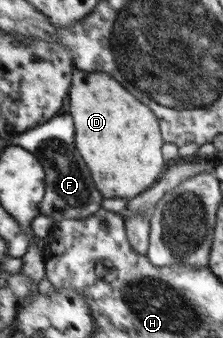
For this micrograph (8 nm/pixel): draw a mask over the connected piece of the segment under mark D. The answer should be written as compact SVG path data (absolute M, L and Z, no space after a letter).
M73 69L75 89L71 89L69 111L75 119L75 141L79 141L79 153L87 157L87 165L91 165L95 185L99 185L103 197L131 200L151 187L165 171L159 121L149 107L137 101L114 77L107 73Z

